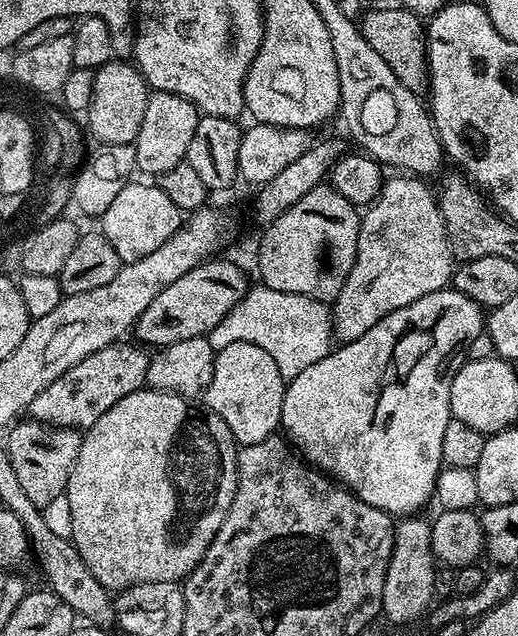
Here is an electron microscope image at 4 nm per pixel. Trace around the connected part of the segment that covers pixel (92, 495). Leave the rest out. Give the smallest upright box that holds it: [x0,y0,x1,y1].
[65,389,239,593]

